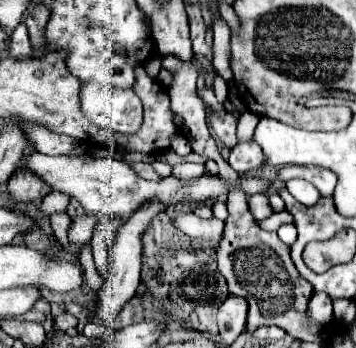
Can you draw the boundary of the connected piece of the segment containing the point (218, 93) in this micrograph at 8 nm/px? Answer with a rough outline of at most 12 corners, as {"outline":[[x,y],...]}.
{"outline":[[213,69],[213,91],[221,105],[227,103],[227,85]]}

